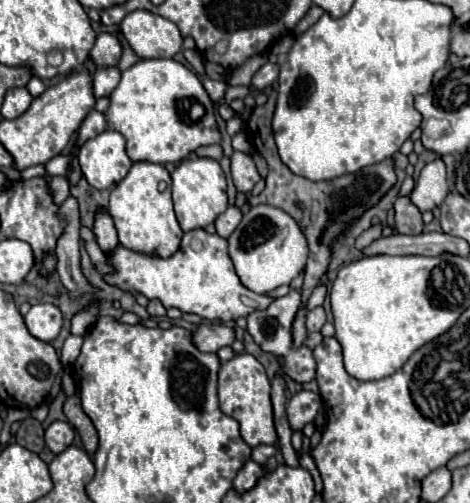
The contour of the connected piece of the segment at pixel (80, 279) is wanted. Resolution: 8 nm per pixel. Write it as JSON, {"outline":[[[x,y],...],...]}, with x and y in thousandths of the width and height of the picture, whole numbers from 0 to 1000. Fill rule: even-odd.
{"outline":[[[149,390],[128,406],[128,429],[140,437],[140,453],[119,485],[119,537],[149,588],[170,588],[179,581],[196,581],[196,569],[170,541],[170,429],[162,394]]]}

